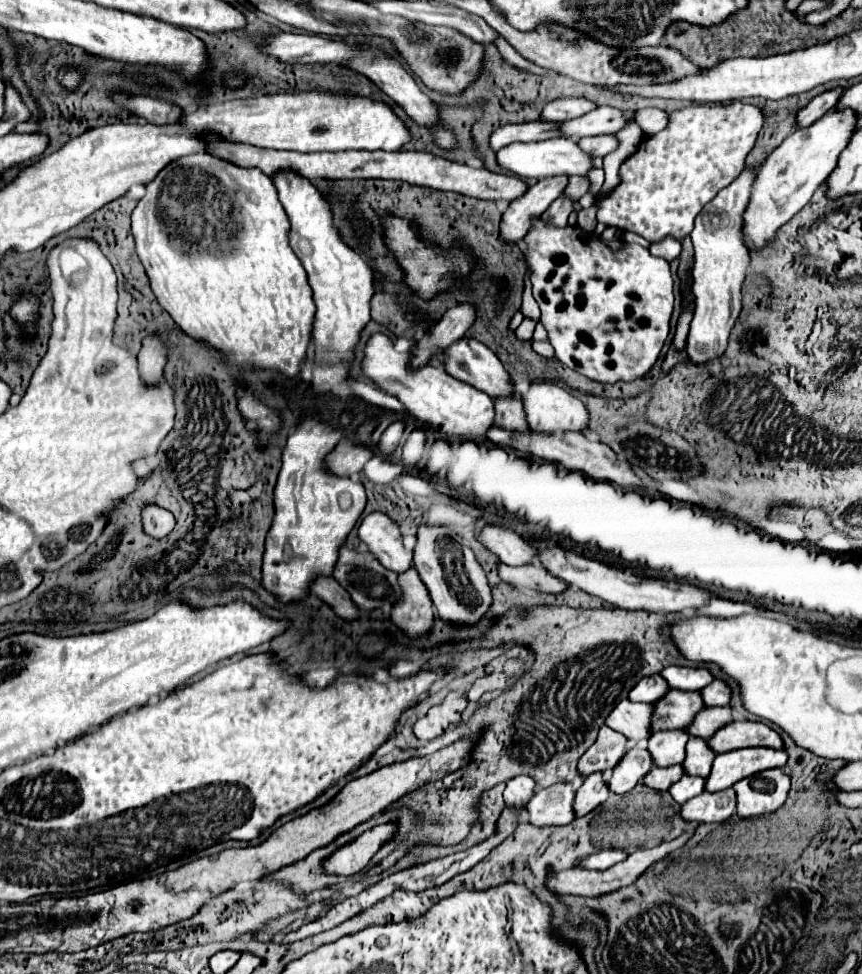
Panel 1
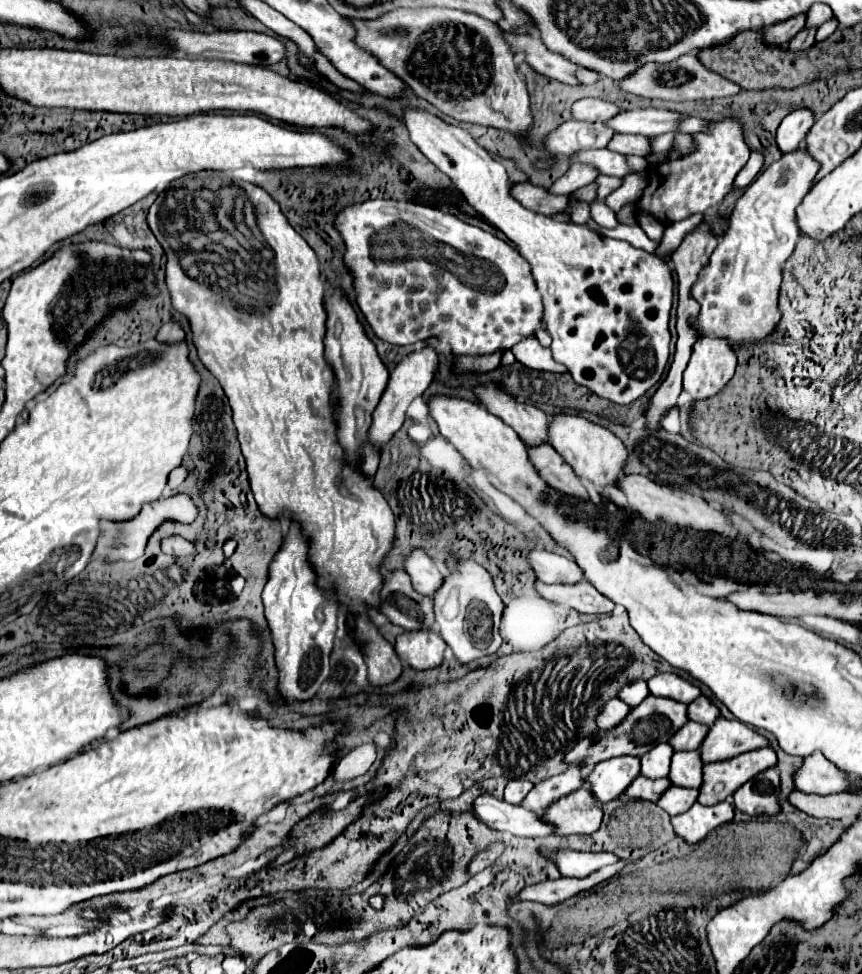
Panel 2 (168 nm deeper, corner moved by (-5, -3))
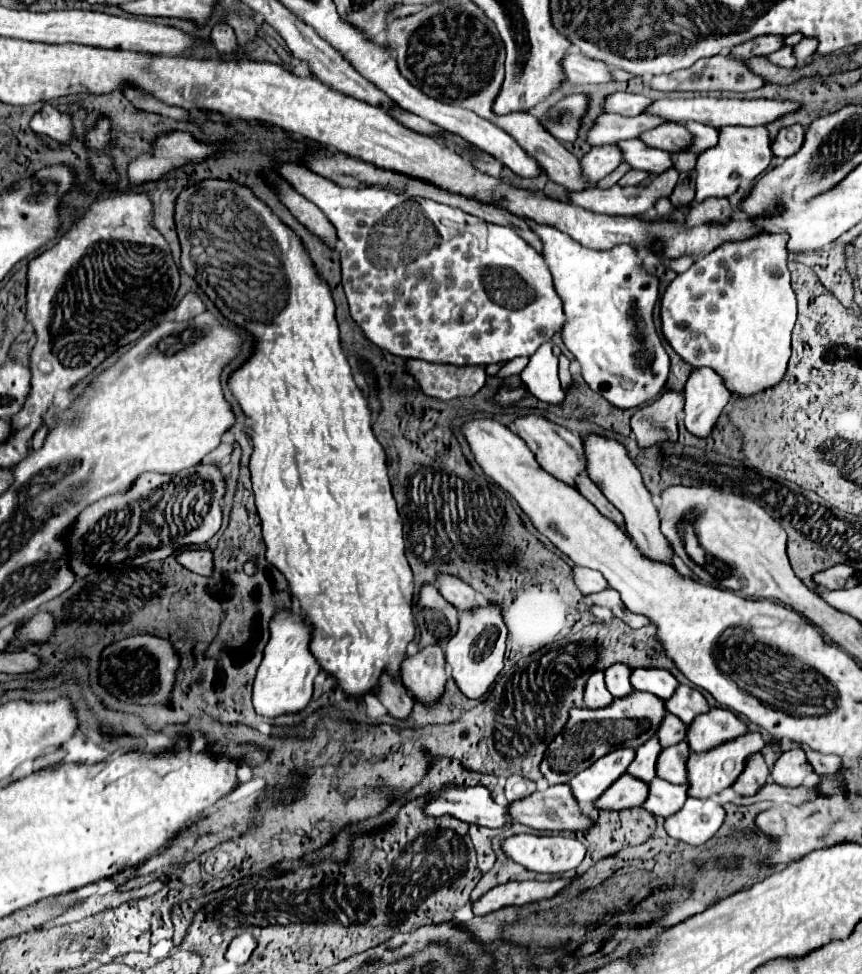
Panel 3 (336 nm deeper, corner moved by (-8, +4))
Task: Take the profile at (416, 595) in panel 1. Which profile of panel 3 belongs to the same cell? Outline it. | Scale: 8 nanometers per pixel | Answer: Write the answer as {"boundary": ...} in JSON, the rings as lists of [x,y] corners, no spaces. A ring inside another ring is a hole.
{"boundary":[[[425,647],[417,655],[407,657],[401,667],[401,683],[411,691],[415,701],[433,707],[443,697],[447,683],[441,647]]]}

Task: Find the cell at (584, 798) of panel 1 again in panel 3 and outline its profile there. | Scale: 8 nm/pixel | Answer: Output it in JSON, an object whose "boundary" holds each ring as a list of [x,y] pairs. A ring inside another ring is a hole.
{"boundary":[[[551,785],[545,791],[515,801],[507,807],[511,821],[539,831],[579,831],[591,821],[579,813],[567,785]]]}

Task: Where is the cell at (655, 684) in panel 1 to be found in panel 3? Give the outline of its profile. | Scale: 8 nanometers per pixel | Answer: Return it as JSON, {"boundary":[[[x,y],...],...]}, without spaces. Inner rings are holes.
{"boundary":[[[613,663],[603,671],[605,687],[613,697],[623,697],[633,691],[629,683],[629,673],[631,673],[631,667],[627,667],[625,663]]]}

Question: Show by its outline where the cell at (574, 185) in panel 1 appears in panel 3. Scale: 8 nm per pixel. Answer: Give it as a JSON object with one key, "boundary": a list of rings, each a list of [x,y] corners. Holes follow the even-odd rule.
{"boundary":[[[631,169],[631,171],[619,181],[619,185],[639,185],[639,183],[643,183],[647,177],[649,177],[649,173],[645,173],[645,171],[637,171],[637,169]]]}

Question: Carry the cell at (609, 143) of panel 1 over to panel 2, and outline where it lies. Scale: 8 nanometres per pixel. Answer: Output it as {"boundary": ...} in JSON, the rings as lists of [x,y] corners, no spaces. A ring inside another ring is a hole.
{"boundary":[[[614,134],[614,138],[608,142],[606,148],[618,154],[636,154],[636,156],[646,156],[650,152],[648,138],[640,138],[634,134]]]}

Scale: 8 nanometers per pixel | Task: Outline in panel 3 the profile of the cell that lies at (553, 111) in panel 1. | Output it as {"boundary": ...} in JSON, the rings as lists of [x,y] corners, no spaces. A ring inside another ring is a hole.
{"boundary":[[[615,93],[607,97],[605,111],[621,113],[621,115],[639,115],[647,111],[647,107],[653,103],[653,99],[645,95],[633,95],[633,93]]]}

